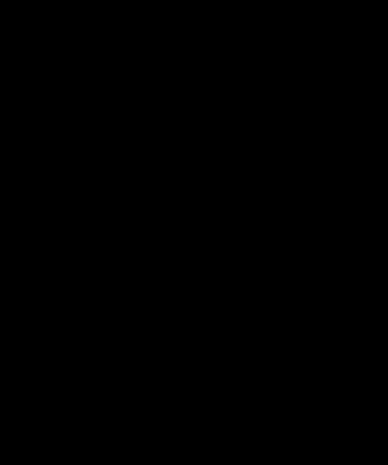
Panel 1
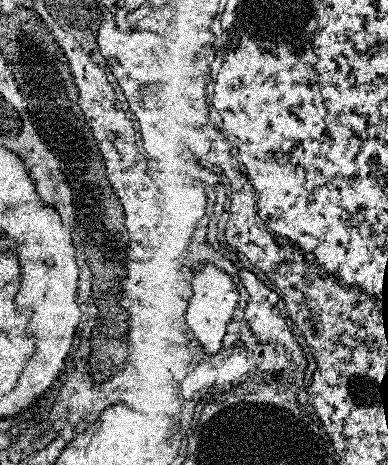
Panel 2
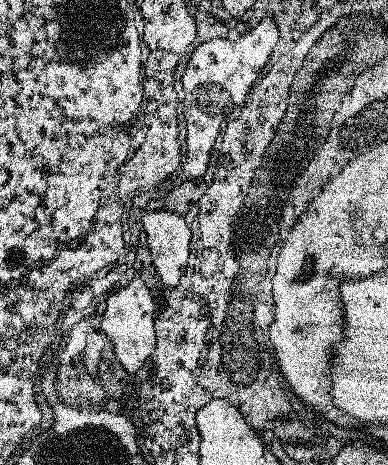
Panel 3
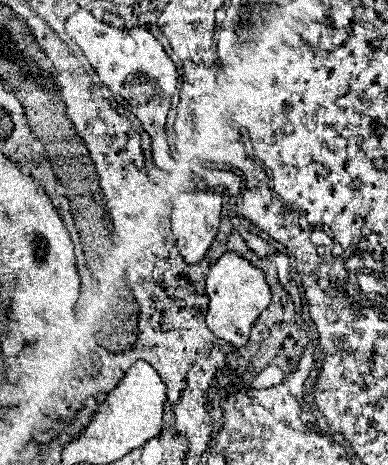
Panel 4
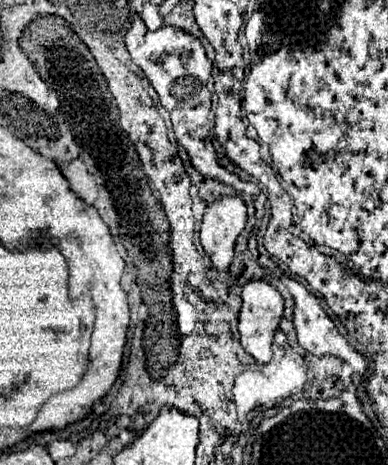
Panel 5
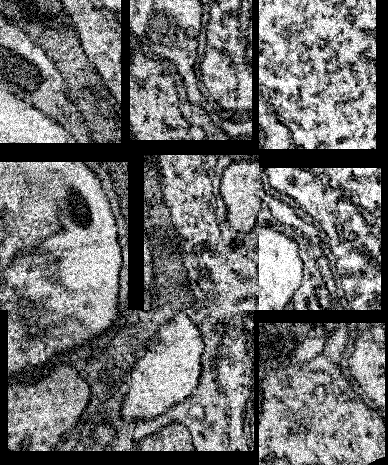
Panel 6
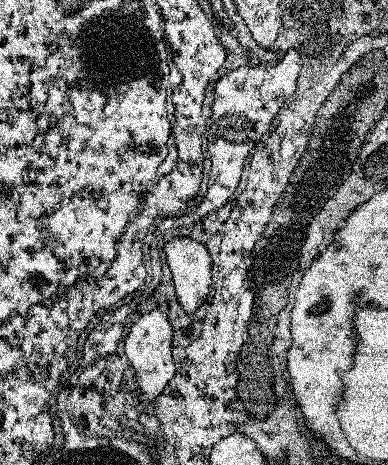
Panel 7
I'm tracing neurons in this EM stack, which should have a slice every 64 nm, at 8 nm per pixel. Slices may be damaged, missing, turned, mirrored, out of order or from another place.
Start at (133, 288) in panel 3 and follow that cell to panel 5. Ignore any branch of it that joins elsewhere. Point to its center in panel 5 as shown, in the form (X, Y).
(262, 311)

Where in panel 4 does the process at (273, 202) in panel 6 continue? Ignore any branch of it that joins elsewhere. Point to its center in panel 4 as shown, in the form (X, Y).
(259, 246)

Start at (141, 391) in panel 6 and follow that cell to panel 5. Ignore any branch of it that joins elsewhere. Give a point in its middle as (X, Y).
(160, 461)

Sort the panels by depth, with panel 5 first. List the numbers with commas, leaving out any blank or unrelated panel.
5, 2, 7, 3, 4, 6

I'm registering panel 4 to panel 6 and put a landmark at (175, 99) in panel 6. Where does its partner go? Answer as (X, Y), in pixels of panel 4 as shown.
(143, 159)

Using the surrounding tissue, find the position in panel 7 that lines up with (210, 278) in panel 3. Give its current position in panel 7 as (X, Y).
(232, 306)

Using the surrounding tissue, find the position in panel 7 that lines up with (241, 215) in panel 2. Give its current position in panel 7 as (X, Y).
(131, 260)

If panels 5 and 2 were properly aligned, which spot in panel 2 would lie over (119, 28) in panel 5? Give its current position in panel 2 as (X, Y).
(93, 31)

